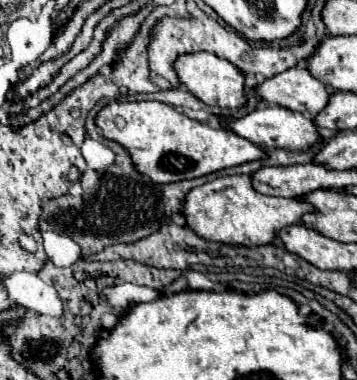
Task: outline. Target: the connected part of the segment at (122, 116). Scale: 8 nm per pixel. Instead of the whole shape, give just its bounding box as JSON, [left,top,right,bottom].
[96,101,268,183]

